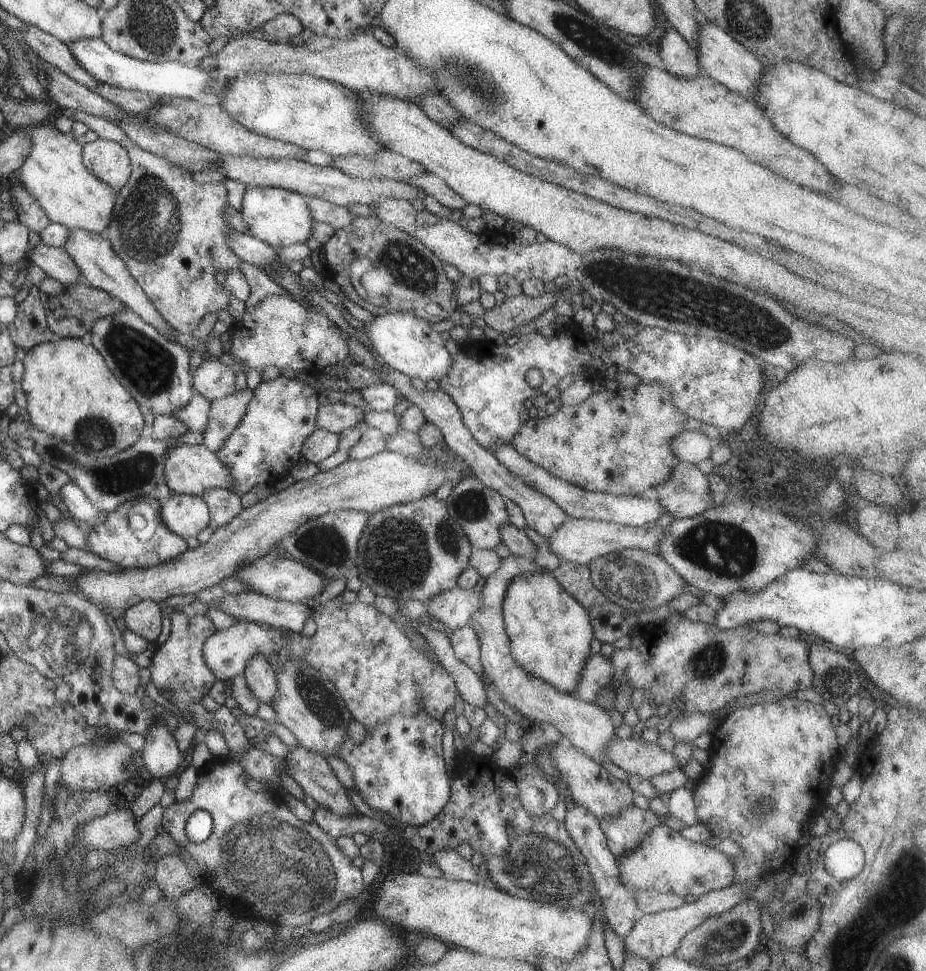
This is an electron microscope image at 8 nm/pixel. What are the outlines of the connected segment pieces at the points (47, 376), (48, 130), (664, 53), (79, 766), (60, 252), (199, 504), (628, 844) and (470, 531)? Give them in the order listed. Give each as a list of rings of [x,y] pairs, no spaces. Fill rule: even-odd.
[[[63,337],[45,341],[29,348],[22,360],[21,388],[26,398],[26,413],[37,430],[72,444],[75,452],[96,459],[110,457],[130,447],[145,434],[143,411],[107,368],[103,357],[93,345],[85,345],[79,337]]]
[[[37,123],[21,130],[28,136],[32,147],[15,177],[39,203],[49,222],[59,223],[66,229],[83,229],[104,236],[112,219],[116,193],[83,166],[80,144],[71,134],[64,135],[54,126]]]
[[[665,29],[659,36],[661,40],[657,52],[661,56],[663,68],[680,77],[697,75],[699,66],[696,50],[676,30]]]
[[[109,741],[101,746],[91,744],[73,745],[59,765],[59,786],[69,791],[106,791],[111,786],[127,781],[131,774],[137,774],[137,761],[132,757],[127,743]]]
[[[38,243],[35,247],[29,247],[25,260],[27,259],[40,276],[51,277],[63,286],[77,283],[80,276],[76,264],[62,248]]]
[[[172,493],[161,503],[160,519],[181,538],[195,537],[208,523],[207,505],[197,495]]]
[[[634,805],[622,808],[616,815],[607,815],[600,820],[609,852],[616,859],[623,853],[629,854],[657,823],[664,823],[674,831],[685,827],[675,815],[656,815],[651,809],[641,809]]]
[[[475,477],[461,479],[451,487],[450,495],[444,500],[450,518],[465,531],[473,549],[493,549],[500,542],[500,524],[508,522],[505,511],[506,500],[492,488],[486,487]]]

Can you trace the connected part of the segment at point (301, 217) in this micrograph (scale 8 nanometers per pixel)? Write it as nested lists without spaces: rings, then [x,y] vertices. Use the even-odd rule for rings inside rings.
[[[254,186],[242,195],[240,214],[250,234],[274,250],[293,243],[304,243],[311,232],[312,218],[307,206],[308,197],[279,187]]]

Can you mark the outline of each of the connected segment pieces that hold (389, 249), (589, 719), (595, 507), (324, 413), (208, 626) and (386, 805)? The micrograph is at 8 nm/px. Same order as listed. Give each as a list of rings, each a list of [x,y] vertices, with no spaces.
[[[353,216],[347,225],[343,228],[336,229],[332,236],[325,242],[325,244],[317,250],[323,254],[326,260],[326,270],[324,277],[332,278],[340,286],[341,281],[347,280],[348,266],[352,260],[359,257],[367,257],[373,262],[393,262],[395,266],[387,264],[387,270],[395,270],[395,272],[403,272],[405,274],[405,282],[397,282],[387,298],[387,304],[383,308],[375,308],[373,312],[383,314],[393,311],[407,311],[413,313],[419,318],[425,319],[427,322],[439,322],[452,316],[457,306],[457,288],[456,284],[447,280],[441,267],[441,261],[431,252],[425,248],[411,233],[410,230],[401,230],[395,228],[393,225],[383,225],[377,217]]]
[[[510,554],[500,560],[495,572],[485,577],[480,591],[481,606],[470,616],[469,625],[478,638],[479,658],[485,673],[489,675],[498,697],[523,716],[535,722],[548,722],[564,737],[564,742],[581,754],[600,763],[609,761],[602,751],[611,737],[616,736],[611,717],[605,709],[591,701],[574,697],[571,693],[558,691],[541,679],[530,677],[521,667],[516,665],[510,655],[510,644],[502,619],[502,596],[509,581],[521,573],[529,571],[545,571],[531,559]]]
[[[501,443],[494,446],[492,454],[507,471],[518,477],[521,481],[534,487],[537,492],[548,496],[557,506],[560,506],[567,517],[572,519],[589,519],[590,521],[607,521],[618,525],[631,527],[645,527],[648,522],[658,519],[663,513],[662,506],[658,501],[649,496],[630,497],[623,495],[612,495],[601,491],[584,491],[577,485],[552,477],[544,468],[533,464],[517,454],[510,443]]]
[[[330,403],[317,409],[316,428],[330,433],[340,433],[353,429],[363,421],[363,410],[357,406],[344,403]]]
[[[198,611],[192,617],[172,612],[170,614],[169,636],[167,640],[164,640],[163,644],[157,645],[151,662],[147,666],[150,679],[159,694],[162,696],[162,690],[169,689],[172,695],[166,700],[180,710],[187,722],[191,722],[188,706],[193,701],[200,701],[203,695],[208,694],[209,688],[216,680],[201,654],[203,641],[215,631],[215,626],[213,626],[211,620],[201,611]]]
[[[393,713],[393,716],[387,717],[380,725],[367,731],[359,744],[353,743],[353,740],[345,735],[334,754],[349,767],[354,787],[367,806],[387,814],[399,823],[405,823],[406,826],[420,827],[429,822],[449,798],[450,778],[441,755],[442,734],[443,727],[437,719],[416,716],[403,718],[401,713]]]

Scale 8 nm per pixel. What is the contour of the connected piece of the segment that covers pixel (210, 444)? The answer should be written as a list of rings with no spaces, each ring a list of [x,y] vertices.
[[[248,387],[235,390],[230,395],[210,401],[208,419],[202,430],[202,444],[211,452],[221,446],[222,440],[237,426],[245,412],[253,391]]]

